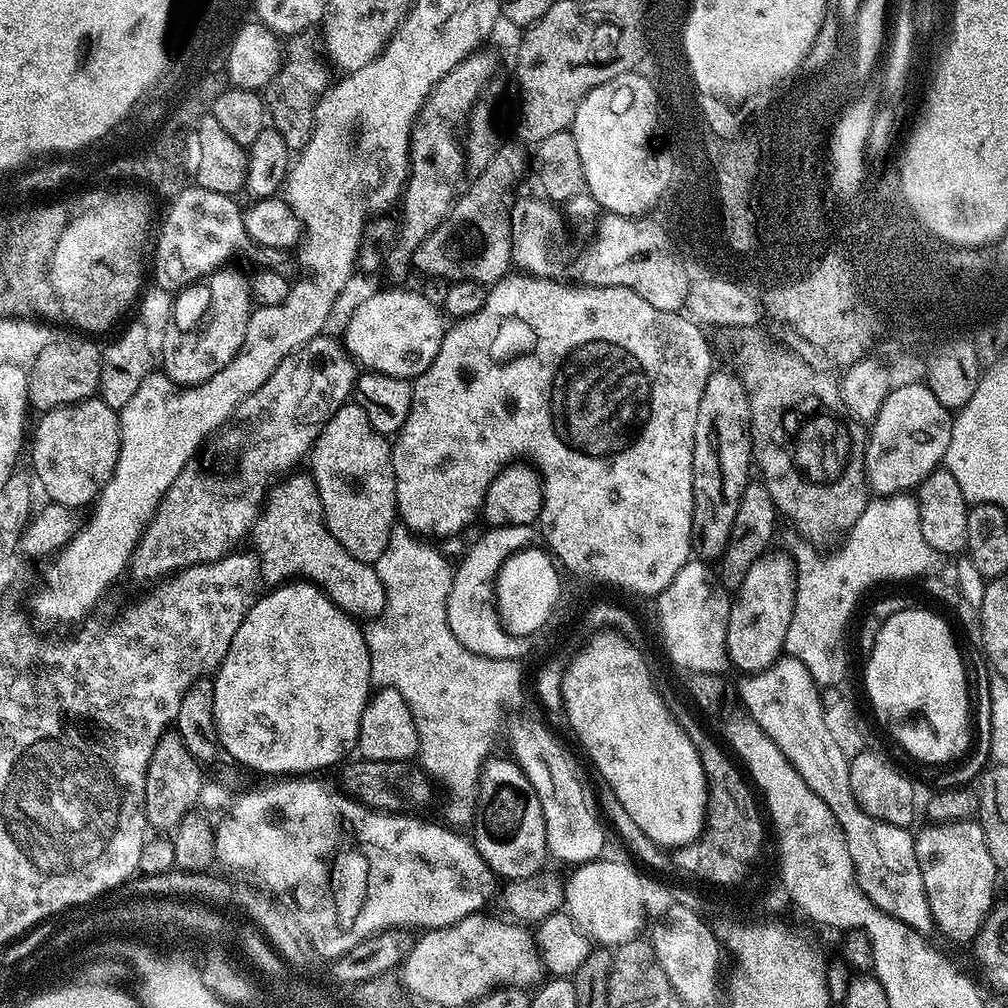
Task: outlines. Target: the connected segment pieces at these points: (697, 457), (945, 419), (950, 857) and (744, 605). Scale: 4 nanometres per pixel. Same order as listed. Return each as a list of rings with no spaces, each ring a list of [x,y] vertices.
[[[714,370],[714,378],[709,378],[706,382],[706,390],[702,390],[702,403],[698,405],[698,426],[694,426],[694,462],[692,463],[692,485],[694,486],[694,510],[692,511],[692,531],[698,537],[698,548],[705,552],[705,557],[719,558],[728,545],[728,539],[734,526],[734,514],[738,514],[738,502],[742,498],[744,488],[750,482],[748,467],[751,469],[754,464],[752,454],[752,434],[750,402],[748,401],[747,390],[735,371],[724,372],[724,370]]]
[[[921,382],[899,387],[898,390],[890,393],[866,432],[864,478],[868,483],[869,489],[877,497],[883,498],[908,494],[919,488],[920,483],[935,468],[941,467],[946,450],[950,446],[953,419],[953,413],[949,409],[944,408],[942,402],[938,402],[938,398],[934,398],[934,394],[928,388],[927,383]]]
[[[975,819],[952,820],[948,824],[931,823],[928,827],[917,831],[916,857],[918,866],[922,870],[922,882],[926,886],[926,898],[930,902],[930,914],[933,925],[944,936],[964,944],[975,941],[980,933],[980,928],[988,918],[988,913],[994,907],[992,895],[996,892],[996,875],[998,869],[994,858],[990,856],[990,850],[986,846],[984,832],[980,829]]]
[[[784,550],[765,552],[750,566],[742,586],[734,592],[726,626],[726,650],[731,667],[736,667],[740,674],[755,674],[765,672],[780,659],[795,601],[796,566],[792,557]]]

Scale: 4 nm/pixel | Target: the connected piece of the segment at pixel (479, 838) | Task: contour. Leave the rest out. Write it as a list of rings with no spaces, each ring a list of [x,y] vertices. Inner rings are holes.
[[[510,758],[489,759],[480,775],[472,841],[487,866],[504,880],[536,876],[548,862],[545,818],[538,796],[521,768]]]

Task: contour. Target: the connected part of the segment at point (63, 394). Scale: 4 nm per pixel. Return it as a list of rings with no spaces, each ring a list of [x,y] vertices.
[[[80,336],[77,340],[50,346],[40,356],[38,366],[28,372],[28,398],[31,407],[45,412],[95,397],[101,382],[101,351],[101,347],[98,344],[96,346],[93,339],[88,337],[85,342],[80,342]]]

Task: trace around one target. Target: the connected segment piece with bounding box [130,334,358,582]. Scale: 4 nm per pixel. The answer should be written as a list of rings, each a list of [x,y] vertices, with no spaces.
[[[328,334],[315,336],[296,352],[290,353],[276,367],[274,374],[270,374],[270,378],[266,378],[266,382],[262,382],[262,386],[250,394],[250,398],[240,403],[229,420],[204,441],[192,460],[182,466],[182,474],[178,474],[170,490],[166,490],[154,518],[146,526],[134,550],[130,576],[136,580],[160,582],[185,568],[213,564],[215,560],[237,551],[243,545],[240,543],[247,536],[249,539],[255,529],[278,477],[291,473],[295,469],[292,467],[311,453],[312,444],[322,426],[326,426],[330,417],[353,395],[357,377],[357,365],[344,349],[343,343],[339,339],[331,340]]]

